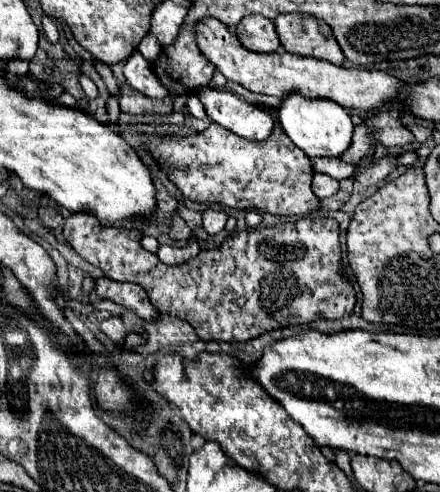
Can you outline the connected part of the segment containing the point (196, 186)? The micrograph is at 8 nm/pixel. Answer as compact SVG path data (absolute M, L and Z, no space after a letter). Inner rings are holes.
M210 123L204 133L194 137L150 137L150 153L158 159L164 173L178 185L184 197L198 203L222 203L234 209L264 209L274 215L308 215L310 211L320 207L320 201L310 189L312 183L312 161L304 151L300 151L284 133L280 123L274 123L272 135L266 141L248 141L240 139L240 135L232 135L232 131L220 127L218 123Z

